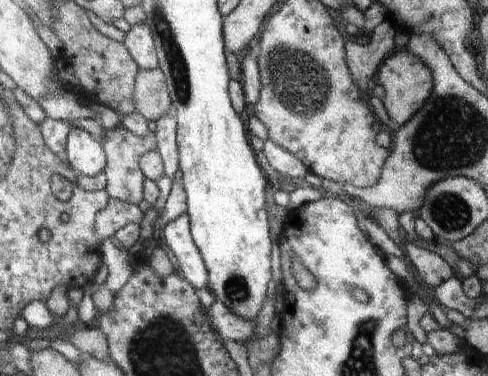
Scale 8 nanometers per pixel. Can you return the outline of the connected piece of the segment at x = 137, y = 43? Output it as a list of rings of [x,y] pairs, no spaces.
[[[145,23],[133,25],[125,33],[123,44],[127,47],[131,58],[138,64],[139,69],[156,69],[159,67],[154,35]]]

